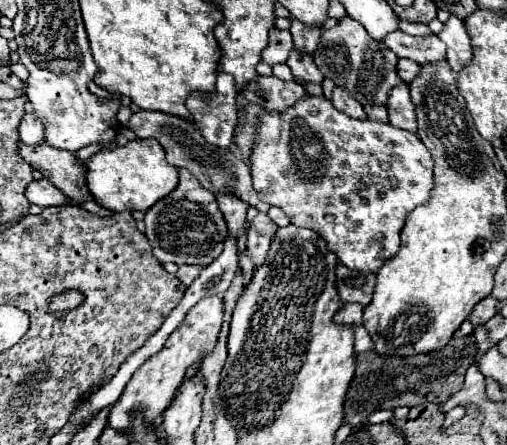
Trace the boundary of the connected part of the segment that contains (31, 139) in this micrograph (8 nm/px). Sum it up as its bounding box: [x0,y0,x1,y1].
[19,113,43,145]

